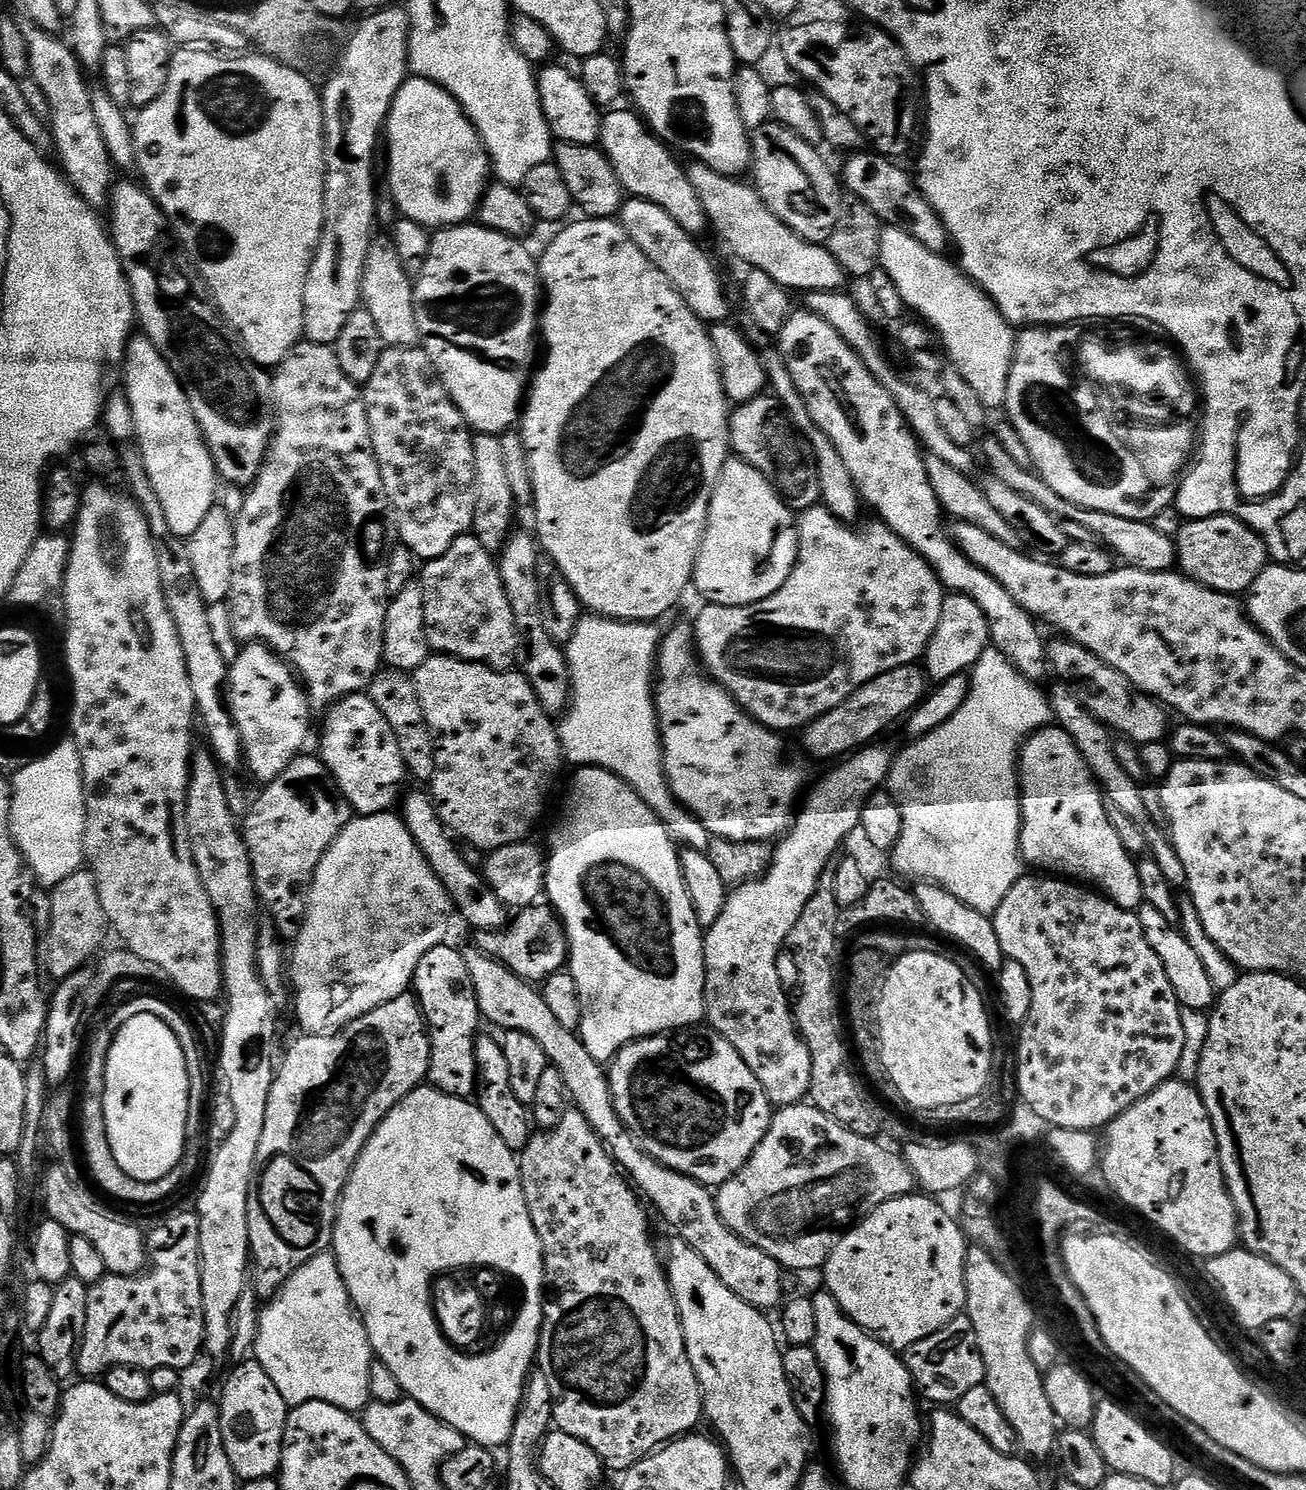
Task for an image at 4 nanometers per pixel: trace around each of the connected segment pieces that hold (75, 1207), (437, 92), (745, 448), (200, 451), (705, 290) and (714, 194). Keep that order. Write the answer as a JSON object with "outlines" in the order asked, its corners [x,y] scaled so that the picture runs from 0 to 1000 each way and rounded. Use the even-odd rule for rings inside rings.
{"outlines":[[[[42,783],[33,789],[34,811],[36,818],[44,820],[55,830],[64,830],[78,842],[78,847],[83,854],[90,856],[103,856],[112,850],[112,830],[101,819],[85,813],[79,805],[74,805],[74,801],[67,797],[58,787]],[[74,802],[74,803],[73,803]],[[111,846],[111,846],[110,846]]],[[[322,51],[310,53],[297,74],[296,97],[296,94],[297,126],[300,128],[299,134],[307,146],[320,149],[328,154],[336,154],[361,148],[365,144],[368,134],[375,123],[374,101],[354,71],[338,56]]],[[[593,265],[578,266],[560,277],[557,283],[557,297],[560,303],[566,308],[577,313],[577,315],[583,317],[598,334],[609,333],[610,342],[623,341],[629,338],[625,313],[622,311],[621,305],[614,300],[613,293]]],[[[104,224],[98,229],[96,234],[93,248],[95,247],[94,262],[100,272],[103,275],[104,293],[107,295],[107,304],[112,313],[112,318],[115,318],[115,326],[118,326],[118,332],[124,336],[124,342],[127,342],[127,350],[133,359],[142,361],[152,356],[158,345],[161,344],[167,336],[167,317],[165,311],[159,301],[158,297],[153,290],[152,283],[149,281],[149,275],[144,269],[142,262],[138,254],[133,251],[131,244],[124,240],[124,238],[109,224]]],[[[486,133],[479,134],[478,138],[473,143],[475,151],[482,157],[485,165],[510,184],[510,187],[515,190],[521,200],[528,205],[528,208],[540,218],[544,219],[558,214],[557,199],[554,197],[554,191],[551,189],[551,183],[545,178],[545,174],[535,166],[534,162],[507,138],[501,138],[501,136],[495,136]]],[[[535,109],[528,109],[525,115],[528,119],[528,125],[531,125],[531,128],[541,141],[544,155],[546,156],[548,155],[554,160],[555,165],[570,177],[570,179],[583,181],[590,187],[593,187],[593,189],[596,189],[596,191],[606,196],[611,196],[611,195],[614,197],[639,196],[644,195],[647,193],[645,191],[646,188],[648,189],[648,184],[642,179],[641,174],[638,173],[633,166],[621,164],[613,158],[609,158],[603,152],[590,142],[587,136],[583,136],[583,133],[575,123],[569,123],[570,122],[569,120],[554,118],[550,114]]]]}

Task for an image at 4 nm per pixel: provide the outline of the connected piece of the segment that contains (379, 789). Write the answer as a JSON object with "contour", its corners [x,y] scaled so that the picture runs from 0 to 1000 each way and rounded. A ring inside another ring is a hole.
{"contour":[[[282,466],[264,467],[263,470],[258,470],[250,476],[251,481],[248,483],[248,495],[245,497],[244,509],[248,511],[250,520],[257,526],[257,531],[262,535],[263,539],[270,546],[276,548],[286,548],[293,545],[300,545],[307,536],[306,528],[311,523],[311,516],[308,505],[303,497],[302,490],[296,486],[292,477],[284,470]]]}

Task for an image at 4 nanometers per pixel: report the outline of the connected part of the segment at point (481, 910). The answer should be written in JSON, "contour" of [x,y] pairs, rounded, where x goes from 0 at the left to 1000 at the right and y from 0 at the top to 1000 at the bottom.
{"contour":[[[327,531],[315,532],[309,535],[308,550],[312,556],[312,559],[317,562],[317,565],[322,568],[322,572],[330,581],[333,590],[340,593],[340,596],[352,606],[352,612],[355,617],[361,623],[377,623],[383,624],[390,619],[391,612],[384,607],[380,599],[372,593],[371,589],[364,586],[365,583],[359,580],[358,577],[349,570],[348,564],[342,559],[340,553],[334,546],[334,540],[331,539],[331,535]]]}

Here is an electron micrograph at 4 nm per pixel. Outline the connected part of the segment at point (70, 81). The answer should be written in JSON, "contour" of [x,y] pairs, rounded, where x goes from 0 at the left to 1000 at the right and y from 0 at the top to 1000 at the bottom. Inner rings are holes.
{"contour":[[[16,13],[15,14],[17,23],[20,26],[20,34],[23,34],[23,53],[29,55],[32,58],[32,63],[35,63],[37,69],[36,83],[40,87],[40,95],[41,97],[42,104],[46,104],[44,107],[45,112],[58,130],[63,132],[67,139],[71,141],[77,141],[83,136],[83,130],[87,124],[87,113],[86,107],[81,101],[81,95],[78,95],[78,89],[75,87],[75,81],[72,79],[72,68],[70,68],[70,59],[66,52],[65,46],[61,45],[61,40],[57,35],[51,29],[49,30],[45,26],[45,23],[32,20],[26,17],[26,15]]]}

